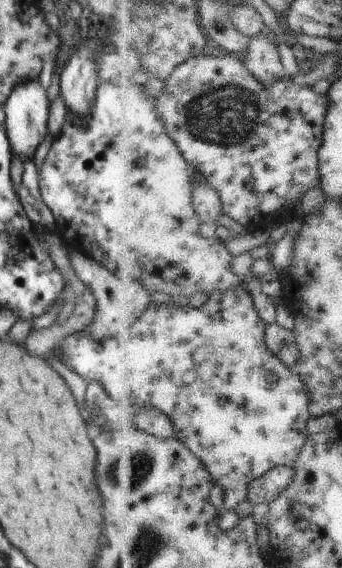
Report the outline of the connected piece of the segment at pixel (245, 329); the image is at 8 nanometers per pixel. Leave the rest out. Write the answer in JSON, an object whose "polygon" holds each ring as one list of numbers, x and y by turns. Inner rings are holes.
{"polygon":[[243,285,235,287,234,290,212,294,210,301,200,309,191,306,180,307,175,302,157,303,153,301,147,312,141,317,141,320,132,328,131,335,125,331,123,335,116,335,111,339,97,343,90,337,90,334,77,332,64,338,57,347,62,348,61,362,69,369,79,374,87,383,99,381,103,385,107,394,106,403,109,407,137,408,137,412,143,407,155,407,167,413,173,419,176,428,174,437,183,441,199,458,202,458,206,467,211,471,216,484,223,489,225,510,222,512,226,512,227,510,235,510,243,501,246,501,250,495,251,483,261,478,266,472,279,465,293,467,301,456,303,447,306,446,310,439,308,424,311,417,309,415,309,392,307,392,306,382,292,367,287,366,281,358,273,354,266,341,268,326,269,324,261,318,249,288]]}

